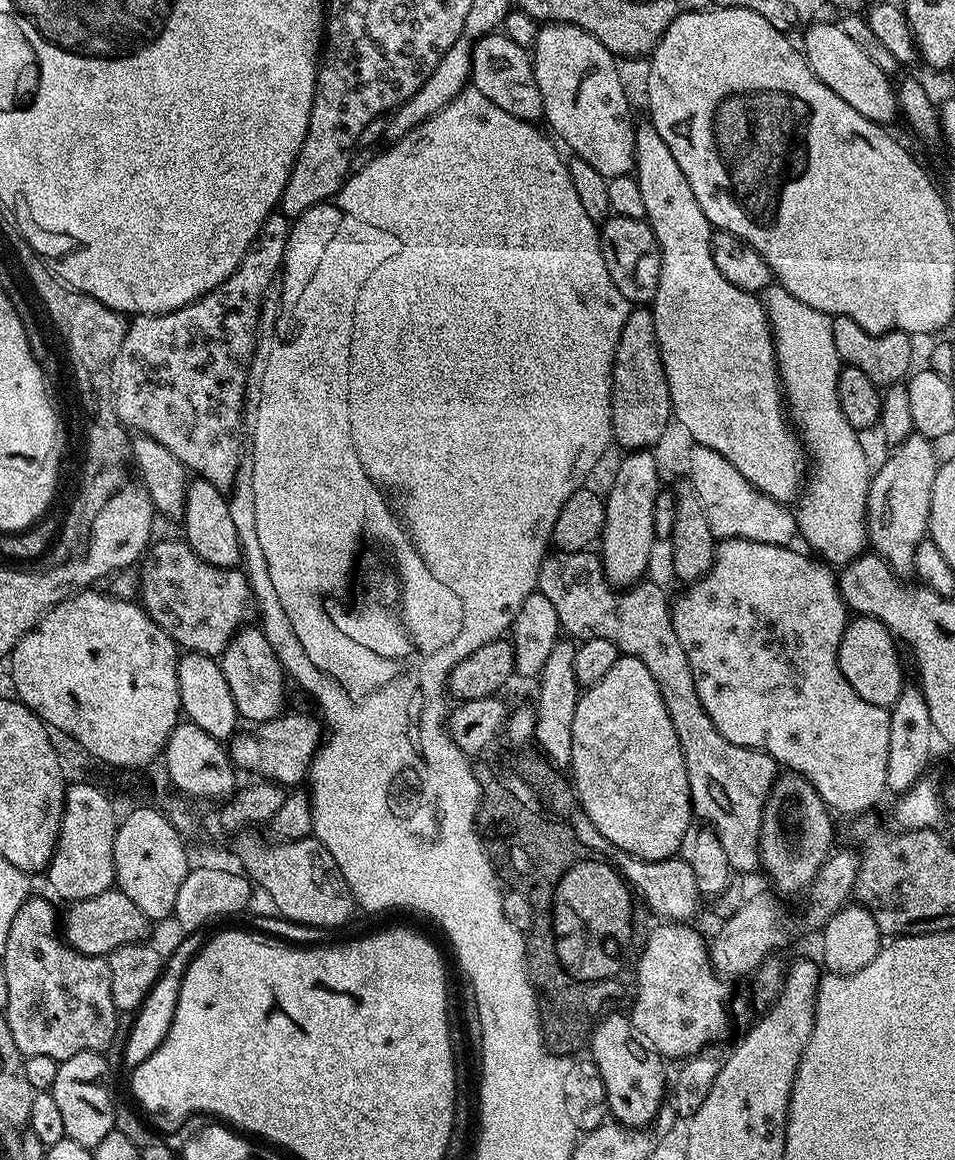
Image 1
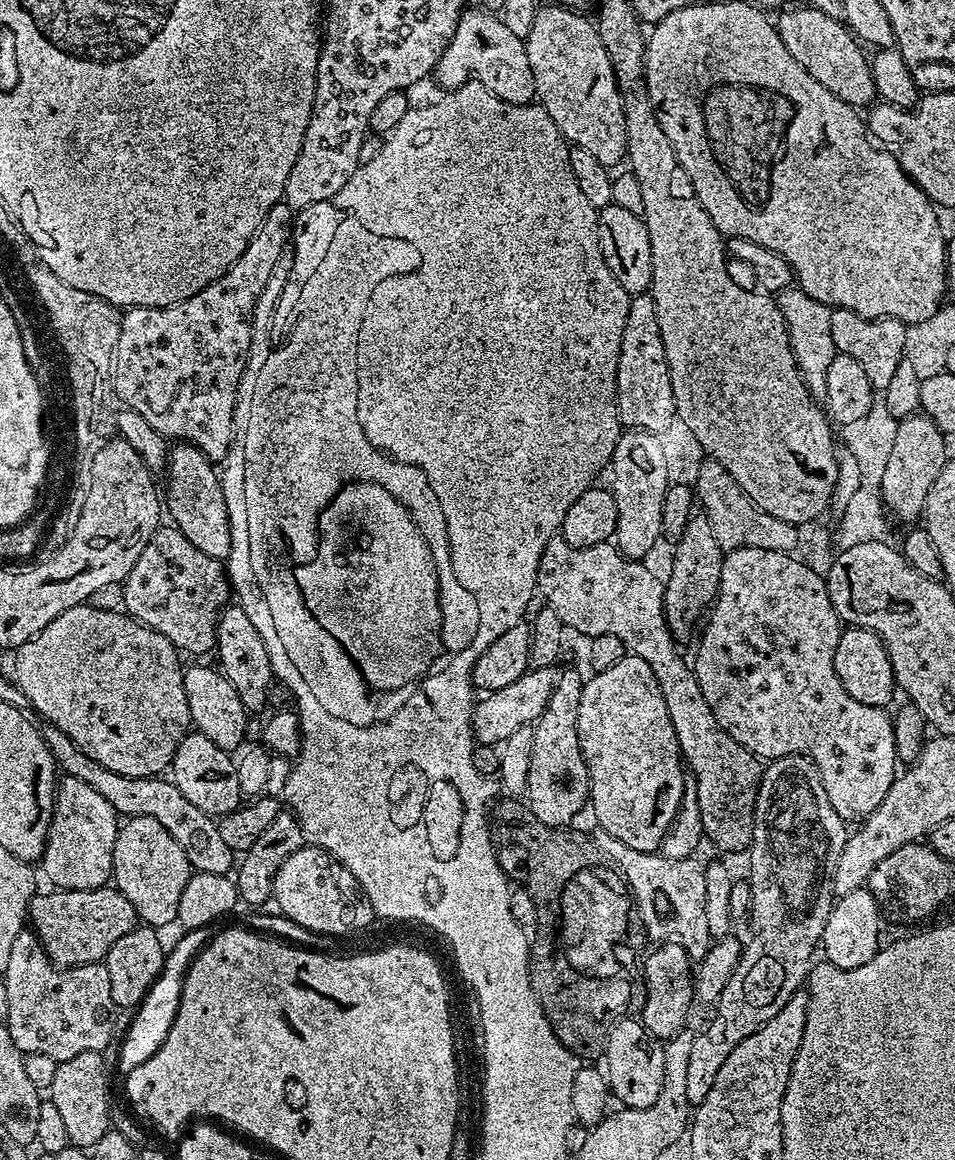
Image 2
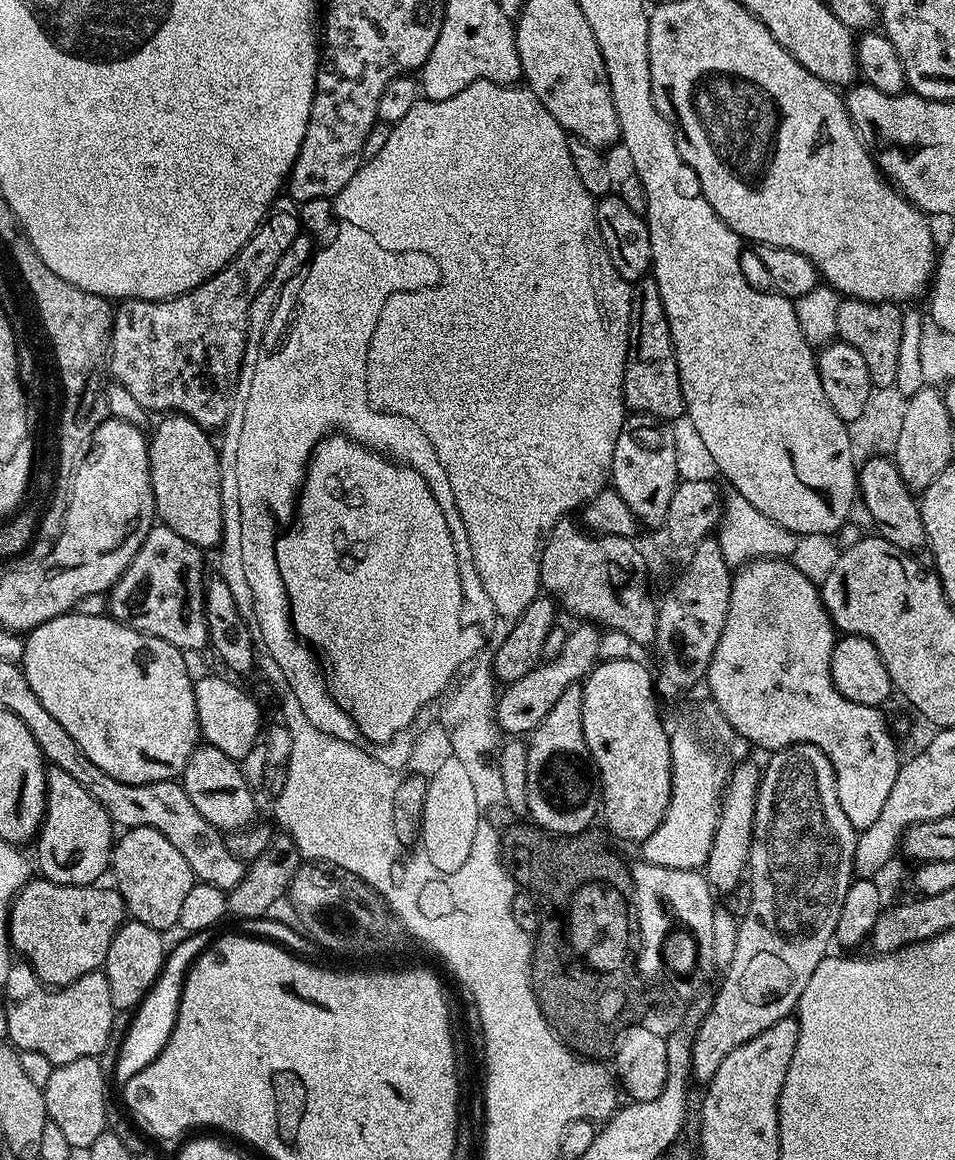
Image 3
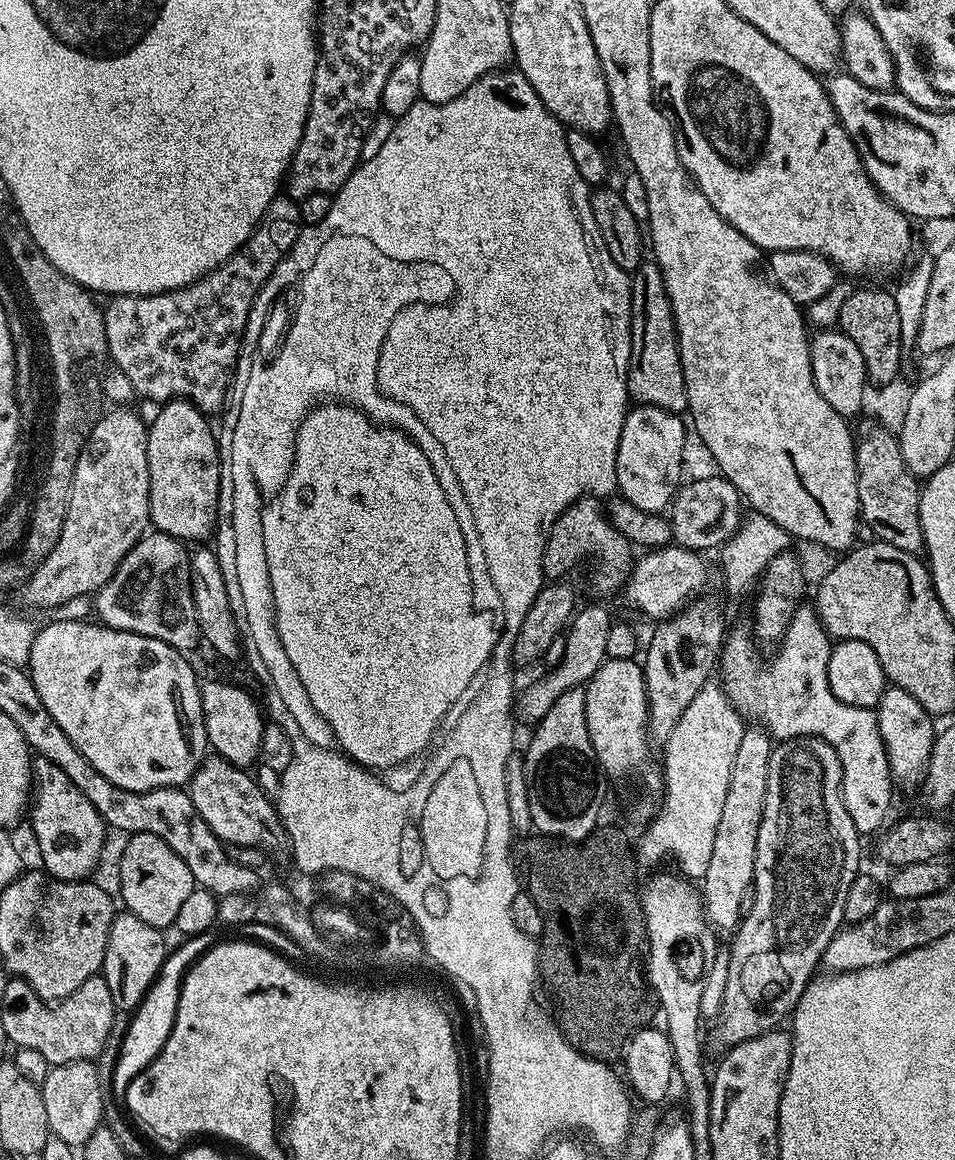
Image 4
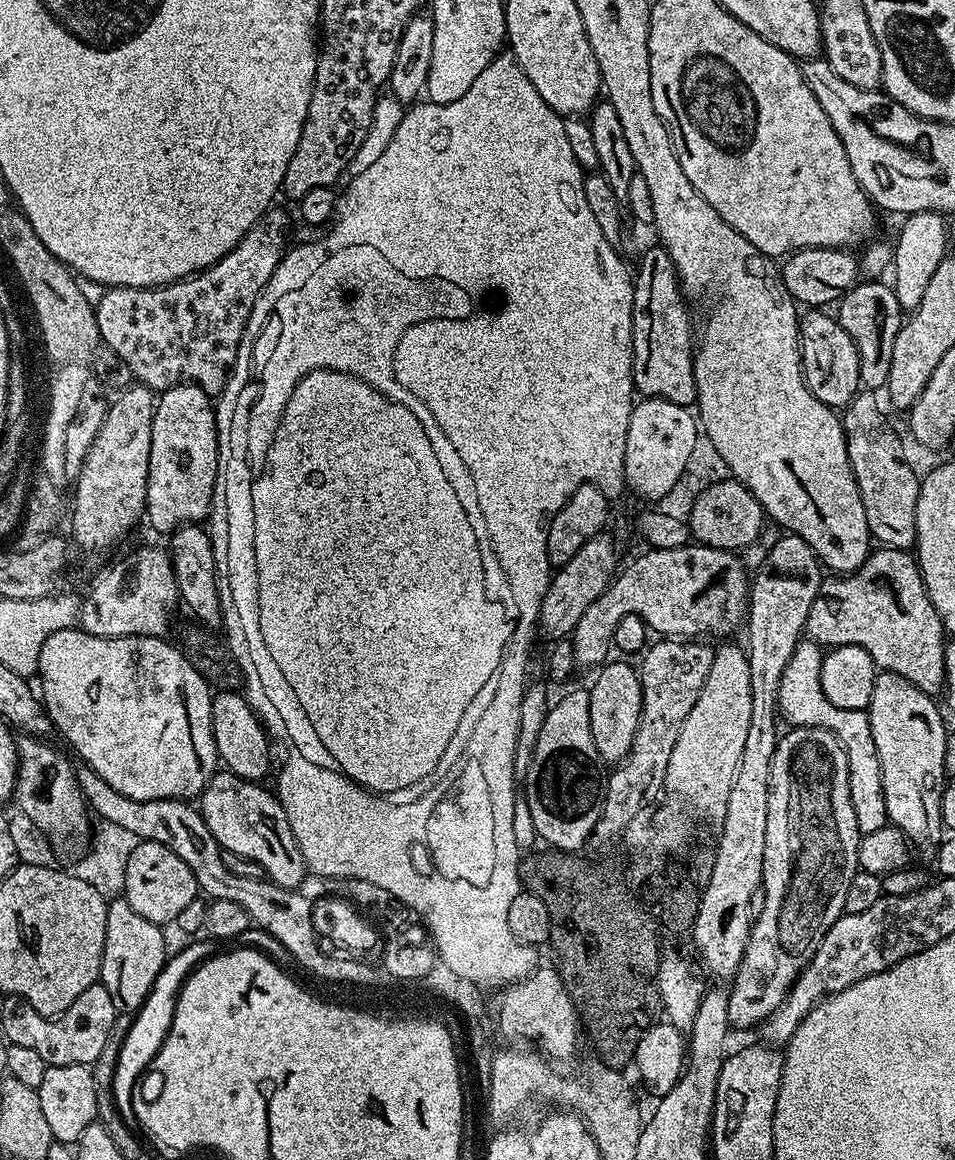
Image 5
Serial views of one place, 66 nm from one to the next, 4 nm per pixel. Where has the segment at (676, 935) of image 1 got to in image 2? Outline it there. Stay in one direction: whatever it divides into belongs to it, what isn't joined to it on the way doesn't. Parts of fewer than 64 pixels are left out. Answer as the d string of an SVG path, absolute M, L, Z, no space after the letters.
M661 943L642 964L642 979L645 986L642 1023L653 1036L667 1038L676 1035L685 1027L684 1019L694 1008L694 968L690 957L680 944Z

